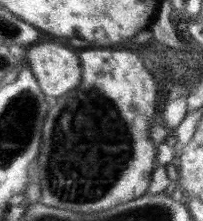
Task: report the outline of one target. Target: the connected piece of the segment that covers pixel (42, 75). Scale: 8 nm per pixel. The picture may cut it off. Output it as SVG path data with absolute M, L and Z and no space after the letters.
M34 44L25 47L24 63L36 77L45 96L58 98L81 84L79 54L60 44Z

